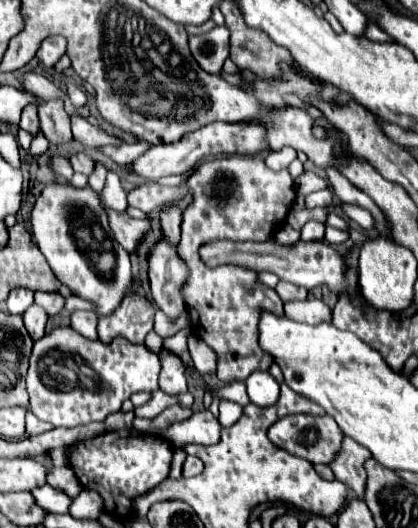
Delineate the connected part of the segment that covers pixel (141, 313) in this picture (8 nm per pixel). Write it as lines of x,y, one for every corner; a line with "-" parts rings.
137,294
127,296
117,312
99,320
99,340
111,344
113,338
121,336
133,344
143,344
145,336
153,328
155,306

